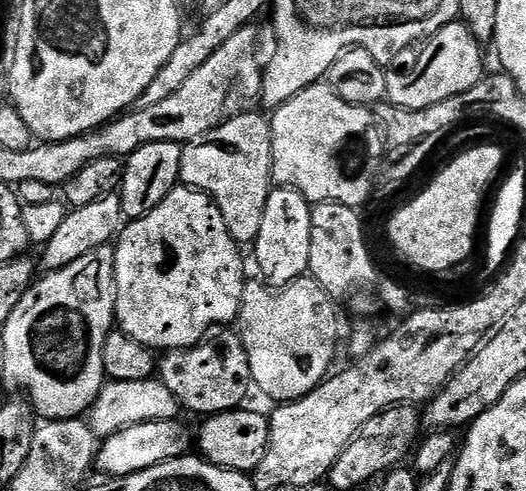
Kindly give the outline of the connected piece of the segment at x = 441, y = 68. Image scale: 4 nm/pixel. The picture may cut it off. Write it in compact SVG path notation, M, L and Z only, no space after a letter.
M462 20L451 22L431 35L422 43L421 49L423 51L416 56L415 63L404 74L391 72L387 75L387 98L394 106L406 110L424 110L449 100L449 96L469 92L469 88L485 77L484 47Z

